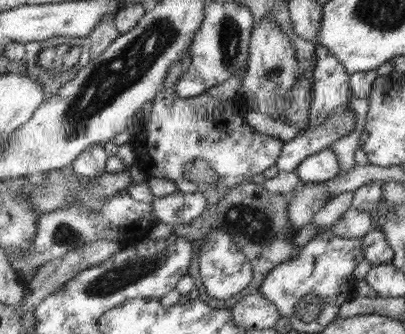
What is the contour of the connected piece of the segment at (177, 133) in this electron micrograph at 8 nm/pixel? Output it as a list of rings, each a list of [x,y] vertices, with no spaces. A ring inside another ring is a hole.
[[[187,50],[183,58],[167,70],[161,91],[153,100],[149,123],[135,134],[133,142],[139,154],[140,165],[147,176],[172,180],[176,190],[183,194],[201,191],[209,206],[213,207],[239,183],[274,166],[284,142],[251,127],[245,119],[246,112],[242,112],[242,108],[239,108],[241,104],[234,102],[233,98],[217,99],[205,94],[188,100],[180,98],[173,88],[179,78],[187,73],[190,65],[191,55]],[[197,159],[208,162],[220,176],[215,186],[199,186],[183,178],[184,166]]]

